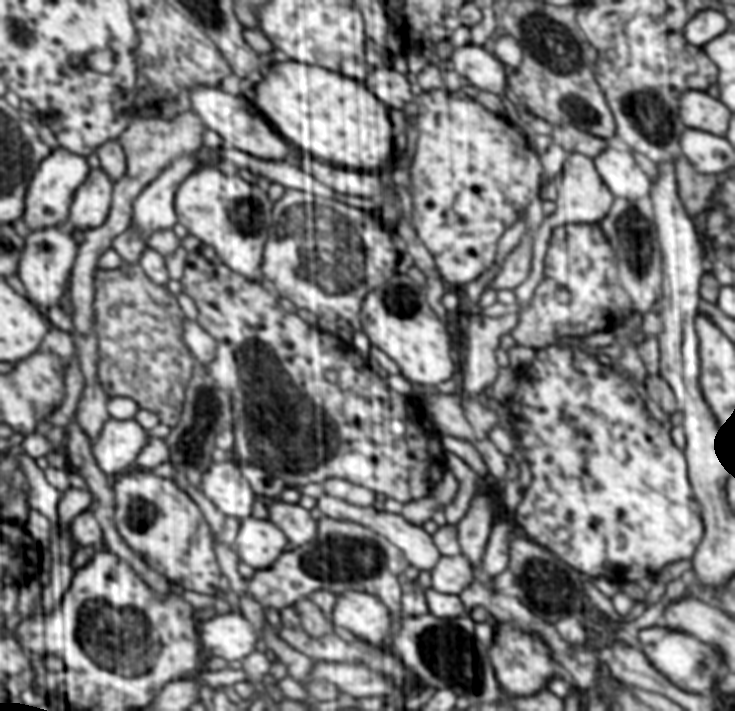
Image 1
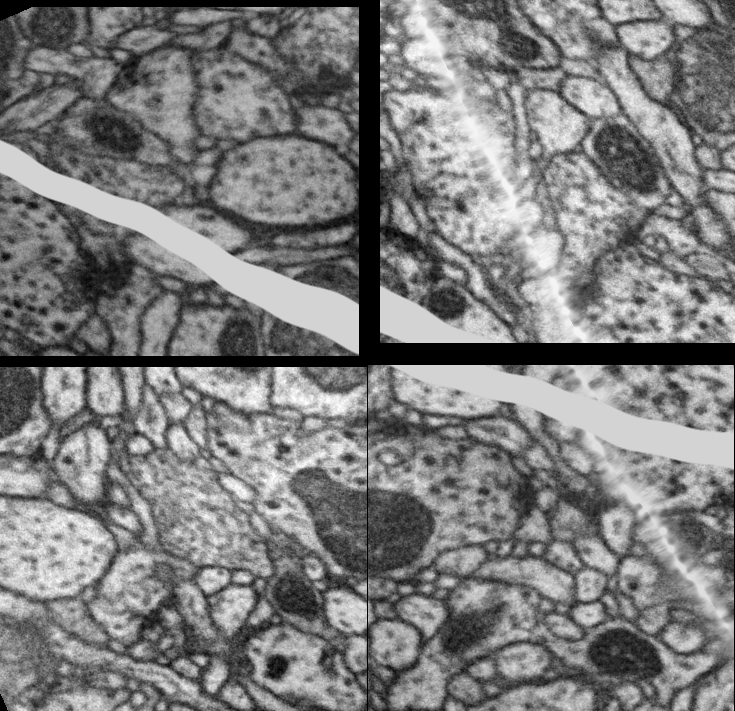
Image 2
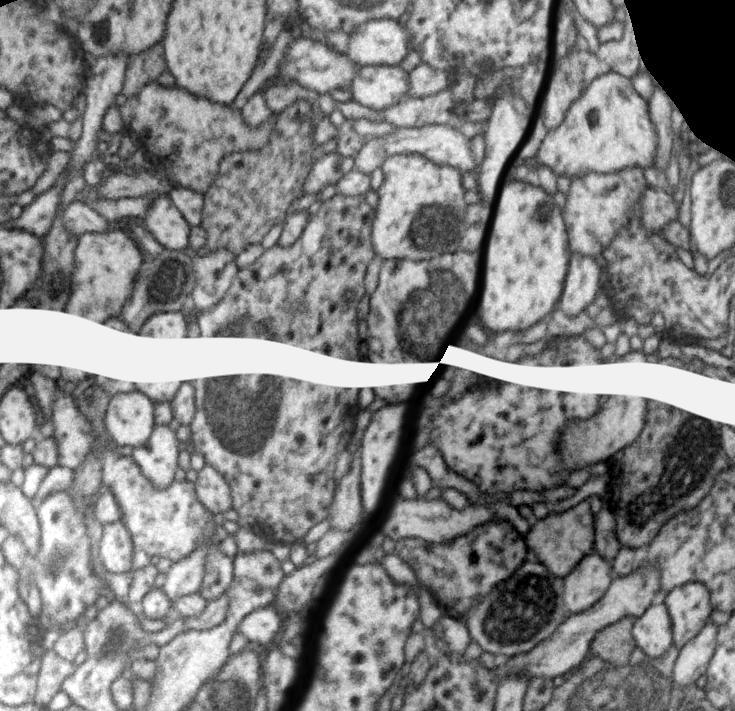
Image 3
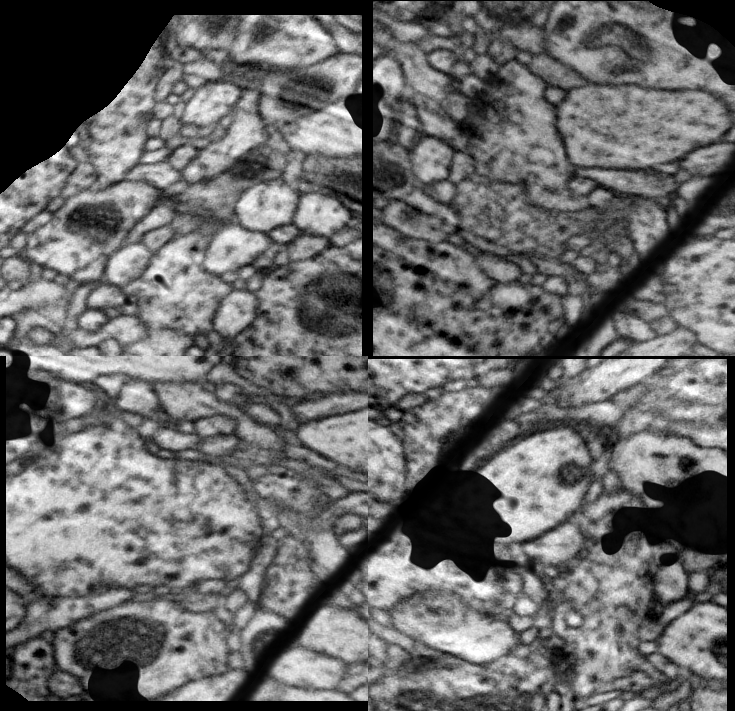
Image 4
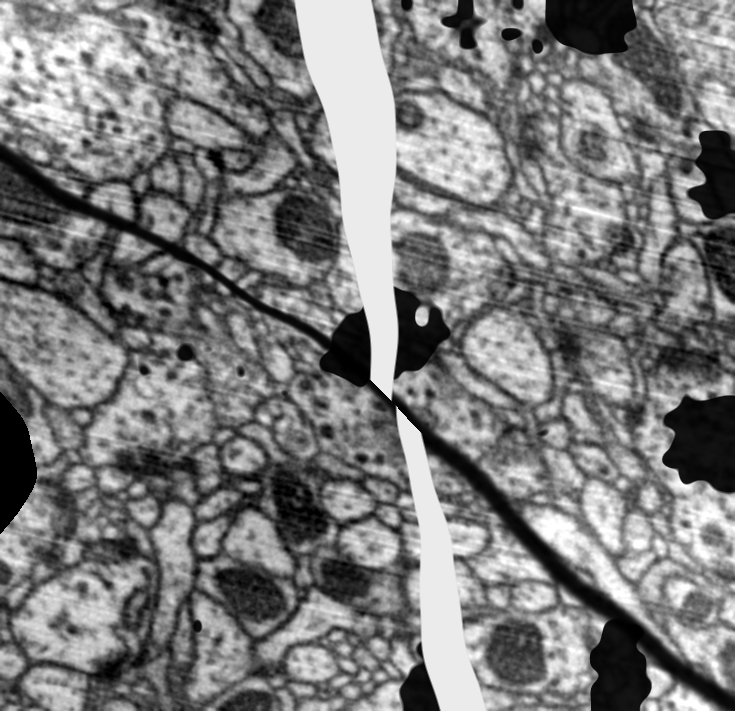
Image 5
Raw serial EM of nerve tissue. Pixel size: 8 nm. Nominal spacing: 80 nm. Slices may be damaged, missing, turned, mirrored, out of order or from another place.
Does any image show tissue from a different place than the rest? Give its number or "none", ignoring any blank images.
none

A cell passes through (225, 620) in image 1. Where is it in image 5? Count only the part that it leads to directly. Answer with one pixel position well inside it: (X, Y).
(309, 663)

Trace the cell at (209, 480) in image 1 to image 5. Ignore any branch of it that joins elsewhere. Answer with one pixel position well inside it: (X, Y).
(347, 501)

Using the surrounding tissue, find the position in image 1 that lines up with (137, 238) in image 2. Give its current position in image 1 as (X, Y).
(196, 81)

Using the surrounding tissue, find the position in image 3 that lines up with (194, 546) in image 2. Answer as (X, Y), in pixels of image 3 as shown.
(224, 184)

